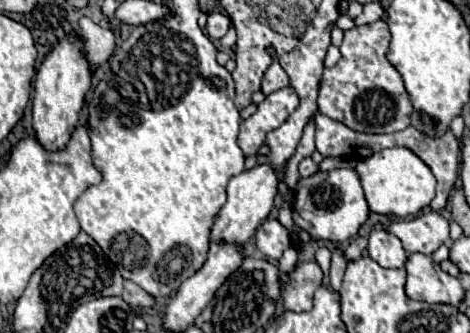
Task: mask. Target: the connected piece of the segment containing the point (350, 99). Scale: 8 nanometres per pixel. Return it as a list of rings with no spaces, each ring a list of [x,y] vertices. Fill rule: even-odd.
[[[375,21],[345,31],[339,47],[339,63],[323,71],[317,99],[323,115],[361,133],[395,133],[409,125],[409,95],[399,71],[385,57],[389,39],[391,33],[385,21]]]

